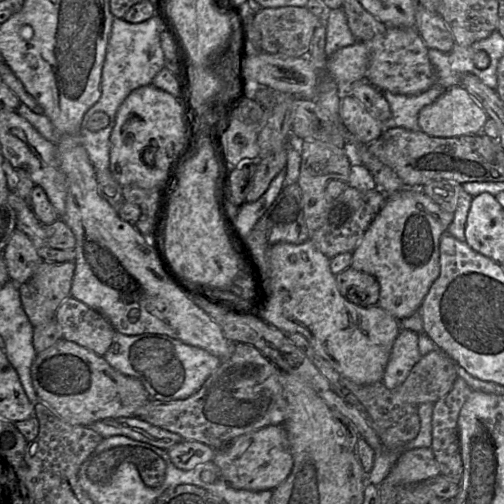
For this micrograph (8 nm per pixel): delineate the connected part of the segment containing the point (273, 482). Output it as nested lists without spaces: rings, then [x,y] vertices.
[[[282,425],[265,426],[237,437],[227,446],[216,450],[212,461],[220,468],[224,479],[231,487],[250,491],[274,490],[285,481],[293,468],[293,456]]]

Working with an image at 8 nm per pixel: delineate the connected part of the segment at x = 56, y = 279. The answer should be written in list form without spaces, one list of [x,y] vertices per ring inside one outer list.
[[[43,261],[32,278],[18,286],[22,307],[34,328],[51,321],[61,303],[70,296],[74,272],[74,261]]]

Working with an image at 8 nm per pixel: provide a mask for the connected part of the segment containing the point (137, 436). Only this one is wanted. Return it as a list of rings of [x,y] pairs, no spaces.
[[[137,416],[106,418],[94,422],[90,427],[103,438],[121,435],[164,450],[183,441],[179,434],[153,426]]]

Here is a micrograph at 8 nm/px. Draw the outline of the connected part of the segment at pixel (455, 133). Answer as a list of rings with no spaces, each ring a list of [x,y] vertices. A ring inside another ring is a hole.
[[[452,86],[418,114],[420,132],[451,138],[481,132],[488,115],[462,86]]]

